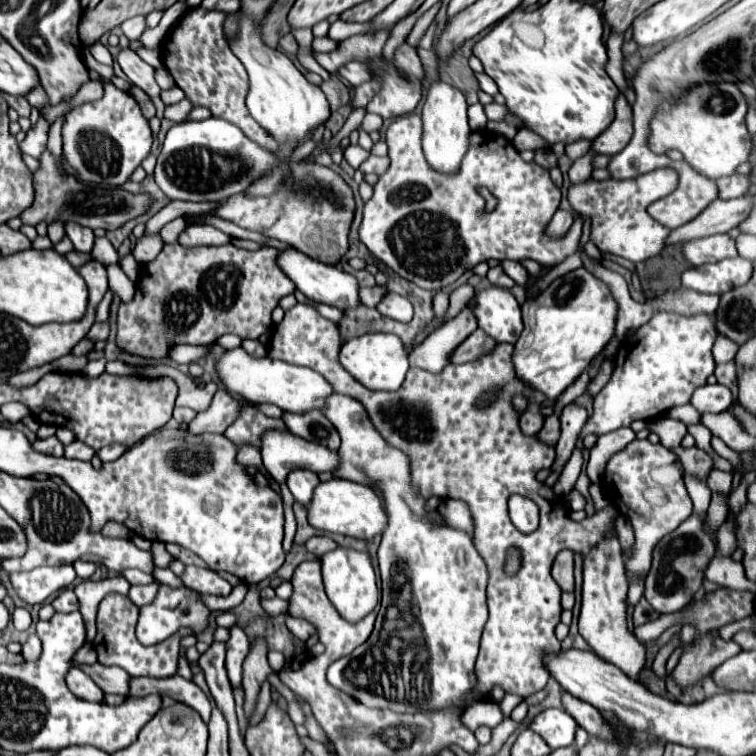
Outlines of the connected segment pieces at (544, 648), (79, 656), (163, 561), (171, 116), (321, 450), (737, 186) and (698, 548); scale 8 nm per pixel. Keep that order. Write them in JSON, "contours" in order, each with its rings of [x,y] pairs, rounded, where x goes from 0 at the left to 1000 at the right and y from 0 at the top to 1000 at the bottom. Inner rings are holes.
{"contours":[[[[393,402],[380,410],[377,421],[366,429],[356,455],[356,471],[425,492],[446,521],[478,532],[507,582],[538,601],[544,643],[552,646],[557,659],[599,659],[612,661],[620,669],[626,685],[626,722],[642,741],[647,757],[647,815],[636,841],[636,860],[628,878],[631,905],[623,921],[639,923],[655,907],[689,923],[713,915],[726,899],[716,870],[718,865],[739,860],[734,828],[739,825],[742,778],[729,765],[729,746],[742,728],[755,728],[774,738],[787,720],[798,717],[811,701],[811,683],[816,680],[813,669],[800,669],[790,683],[782,683],[782,688],[758,690],[747,659],[710,635],[710,624],[729,616],[737,601],[731,590],[716,585],[710,577],[689,571],[679,526],[694,524],[700,534],[716,534],[724,526],[713,516],[681,503],[676,455],[657,455],[647,468],[639,468],[620,481],[594,481],[581,495],[544,487],[525,519],[493,519],[480,508],[472,508],[472,503],[446,481],[448,460],[451,442],[446,431],[427,421],[417,407]],[[652,513],[660,513],[657,529],[642,540],[631,540],[628,529]],[[676,653],[689,653],[713,669],[716,693],[708,704],[692,706],[679,696],[671,677]],[[673,722],[684,722],[692,733],[692,749],[681,762],[665,759],[668,730]]],[[[110,852],[107,854],[107,862],[102,862],[97,870],[102,876],[107,876],[107,878],[123,878],[123,876],[128,876],[128,865],[123,862],[123,854],[120,852]]],[[[202,717],[200,730],[202,730],[205,749],[210,749],[210,751],[224,751],[224,746],[231,741],[231,738],[218,728],[218,720],[216,720],[216,717]]],[[[239,132],[239,135],[226,138],[226,140],[221,140],[221,143],[218,143],[218,156],[221,156],[221,159],[226,159],[226,161],[242,161],[253,143],[255,143],[255,140],[253,140],[253,135],[250,135],[250,132]]],[[[353,569],[345,577],[345,606],[366,638],[374,638],[390,619],[438,624],[448,611],[446,598],[435,598],[435,593],[390,577],[382,569]]],[[[967,230],[967,233],[956,233],[948,241],[951,249],[951,262],[964,265],[964,262],[978,262],[988,254],[991,249],[991,235],[988,233],[978,233],[978,230]]],[[[911,683],[893,704],[874,712],[864,728],[861,754],[853,765],[853,791],[874,812],[898,810],[917,794],[925,775],[930,772],[930,757],[946,735],[946,717],[927,698],[922,683]]]]}

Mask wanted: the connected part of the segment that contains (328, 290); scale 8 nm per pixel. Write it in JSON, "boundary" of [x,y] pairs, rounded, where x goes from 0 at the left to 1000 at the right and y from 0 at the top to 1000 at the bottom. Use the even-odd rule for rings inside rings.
{"boundary":[[[390,328],[374,331],[366,339],[366,352],[390,376],[390,381],[396,381],[396,386],[401,386],[406,394],[411,394],[417,399],[427,399],[427,402],[443,405],[448,410],[470,407],[475,402],[475,378],[472,378],[472,370],[464,362],[448,357],[446,352],[435,352],[435,349],[427,349],[422,344],[411,344],[409,339],[403,339],[401,333],[396,333]]]}

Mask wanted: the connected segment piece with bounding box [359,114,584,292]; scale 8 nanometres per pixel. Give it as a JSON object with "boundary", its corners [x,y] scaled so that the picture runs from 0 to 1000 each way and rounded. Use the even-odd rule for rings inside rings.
{"boundary":[[[549,151],[525,156],[515,167],[509,188],[515,193],[517,220],[507,233],[501,233],[493,262],[483,267],[475,312],[478,320],[488,328],[488,333],[507,344],[515,354],[520,354],[530,368],[552,376],[554,381],[578,386],[599,376],[607,365],[612,365],[634,347],[644,347],[649,341],[655,344],[702,341],[718,352],[734,352],[745,347],[750,339],[763,333],[771,307],[771,288],[769,286],[761,288],[755,304],[745,317],[731,317],[718,310],[721,299],[739,275],[742,254],[729,241],[726,228],[721,222],[710,220],[708,214],[694,214],[679,196],[679,190],[665,180],[652,177],[647,172],[626,175],[620,201],[610,217],[607,230],[602,233],[589,233],[567,222],[557,201],[557,156]],[[631,246],[644,246],[647,254],[657,262],[657,275],[652,280],[642,280],[642,265],[631,257],[628,251]]]}

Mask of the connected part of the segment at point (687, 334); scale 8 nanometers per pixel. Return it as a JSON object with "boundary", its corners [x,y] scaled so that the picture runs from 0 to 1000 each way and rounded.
{"boundary":[[[872,413],[866,415],[856,429],[851,429],[837,444],[832,444],[816,471],[813,471],[813,489],[808,503],[800,508],[800,513],[787,524],[784,529],[784,548],[779,550],[776,561],[769,569],[769,577],[776,574],[803,574],[821,563],[832,563],[837,556],[864,556],[874,550],[877,545],[885,545],[893,537],[911,534],[914,521],[935,508],[935,500],[946,489],[946,479],[940,471],[940,460],[946,452],[946,418],[898,418],[888,413]]]}

